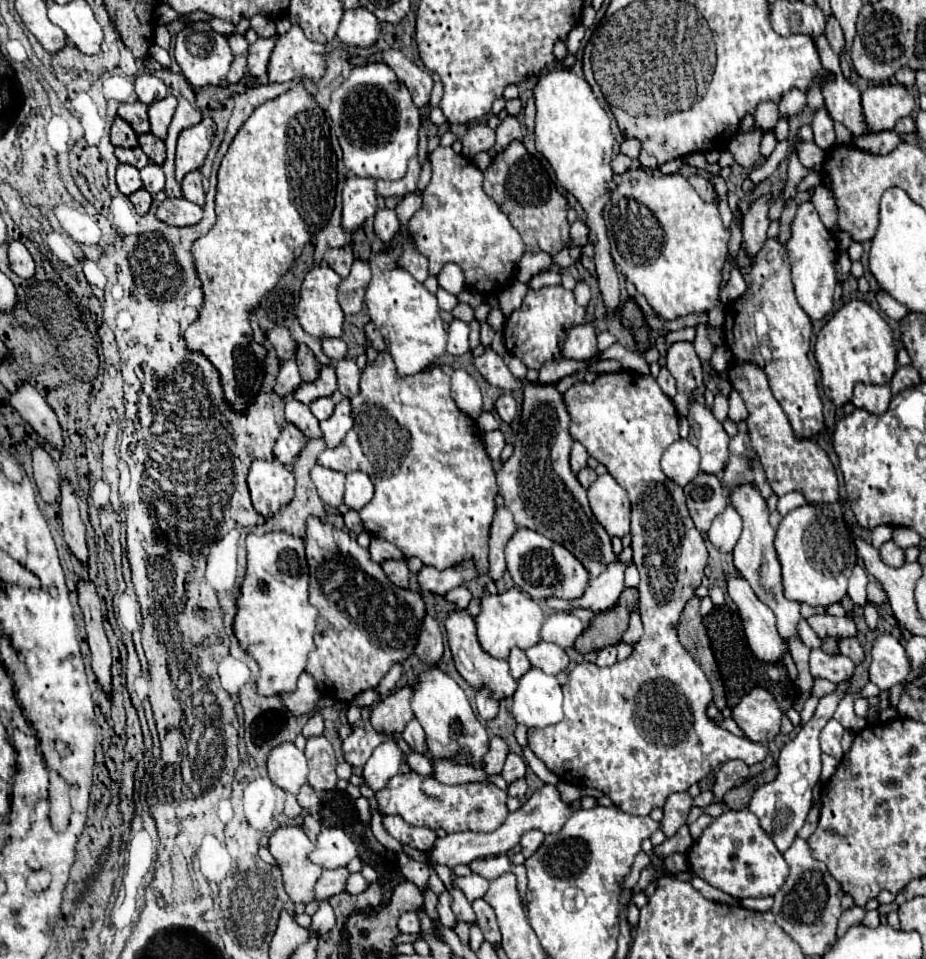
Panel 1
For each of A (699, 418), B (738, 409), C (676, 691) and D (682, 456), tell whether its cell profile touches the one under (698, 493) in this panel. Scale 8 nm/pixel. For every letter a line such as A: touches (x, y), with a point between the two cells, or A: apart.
A: touches (710, 473)
B: apart
C: touches (689, 513)
D: touches (691, 479)

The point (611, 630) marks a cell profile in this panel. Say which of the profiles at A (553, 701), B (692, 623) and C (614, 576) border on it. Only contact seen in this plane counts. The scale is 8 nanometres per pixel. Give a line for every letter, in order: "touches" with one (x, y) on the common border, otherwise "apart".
A: apart
B: apart
C: touches (605, 609)

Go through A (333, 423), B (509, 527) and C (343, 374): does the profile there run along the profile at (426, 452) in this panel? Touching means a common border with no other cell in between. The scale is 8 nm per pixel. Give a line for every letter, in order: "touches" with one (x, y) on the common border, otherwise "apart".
A: touches (349, 430)
B: touches (488, 539)
C: touches (358, 386)

